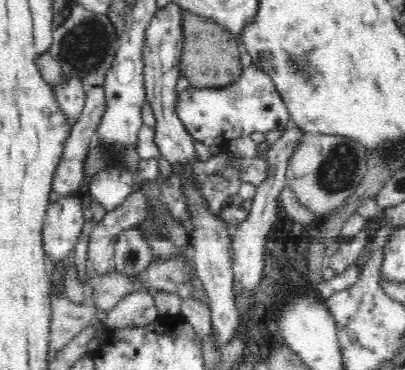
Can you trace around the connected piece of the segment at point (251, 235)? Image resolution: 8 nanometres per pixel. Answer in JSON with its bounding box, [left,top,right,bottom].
[231,124,304,302]

